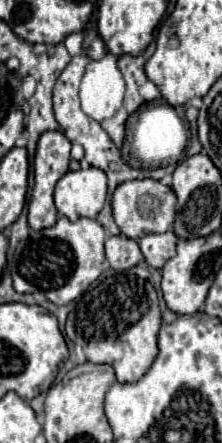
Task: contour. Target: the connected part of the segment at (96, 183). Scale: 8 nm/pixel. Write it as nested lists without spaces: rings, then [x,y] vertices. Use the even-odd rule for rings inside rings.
[[[100,168],[64,174],[54,190],[54,202],[62,216],[70,220],[96,218],[106,202],[106,174]]]

